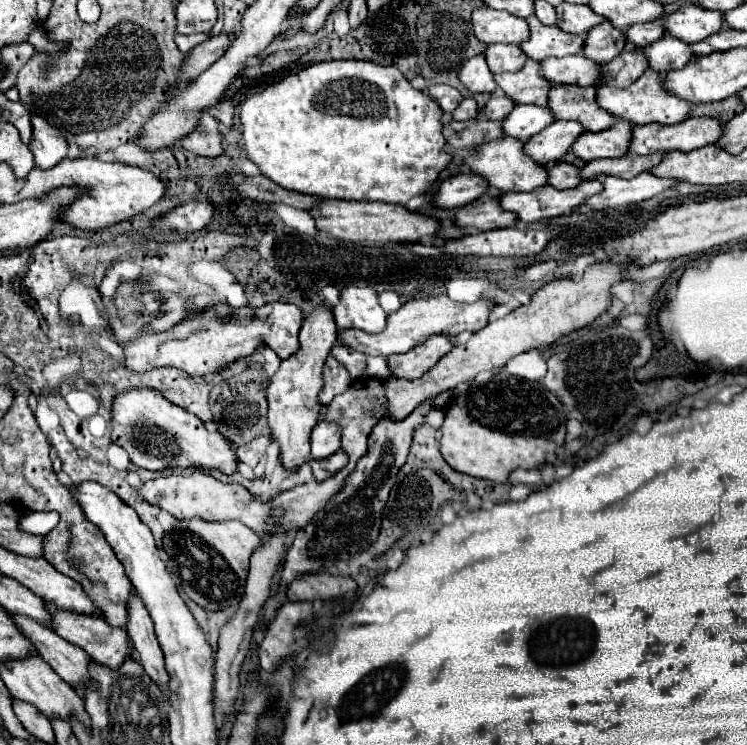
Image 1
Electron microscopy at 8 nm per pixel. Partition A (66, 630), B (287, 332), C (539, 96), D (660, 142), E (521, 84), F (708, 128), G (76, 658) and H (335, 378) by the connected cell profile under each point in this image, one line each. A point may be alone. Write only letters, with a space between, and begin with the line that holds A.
A
B
C E
D F
G
H

